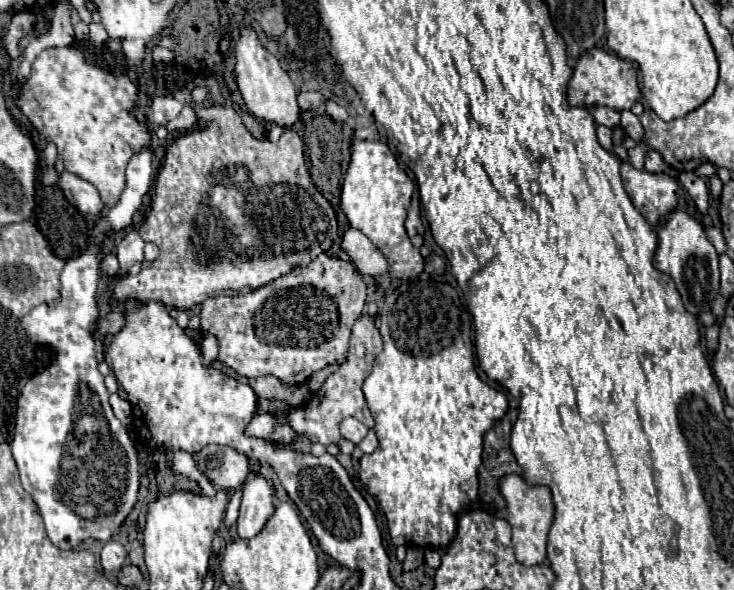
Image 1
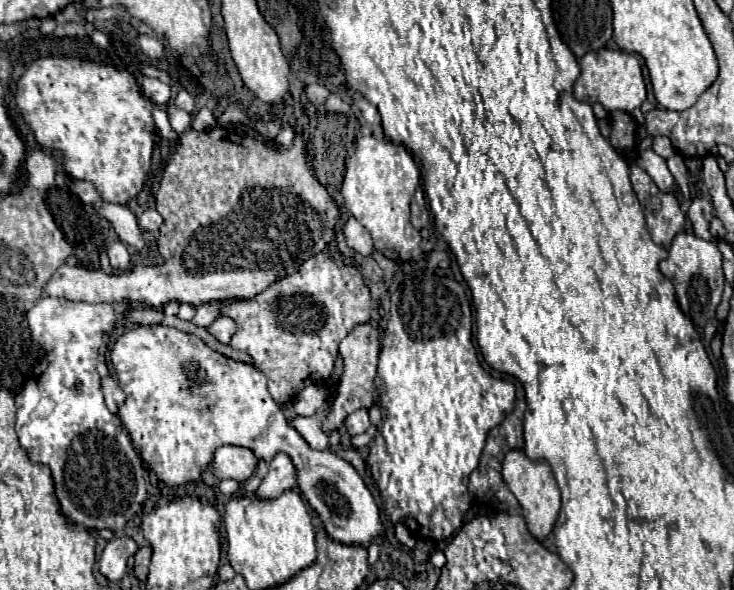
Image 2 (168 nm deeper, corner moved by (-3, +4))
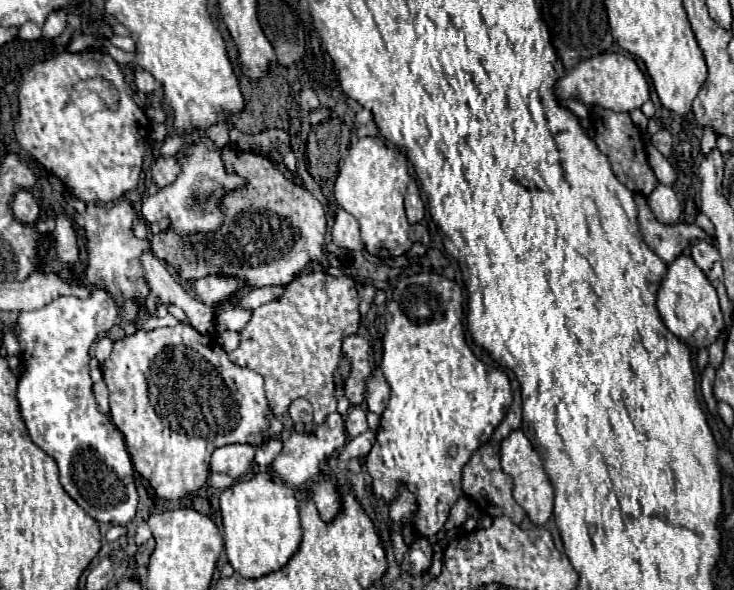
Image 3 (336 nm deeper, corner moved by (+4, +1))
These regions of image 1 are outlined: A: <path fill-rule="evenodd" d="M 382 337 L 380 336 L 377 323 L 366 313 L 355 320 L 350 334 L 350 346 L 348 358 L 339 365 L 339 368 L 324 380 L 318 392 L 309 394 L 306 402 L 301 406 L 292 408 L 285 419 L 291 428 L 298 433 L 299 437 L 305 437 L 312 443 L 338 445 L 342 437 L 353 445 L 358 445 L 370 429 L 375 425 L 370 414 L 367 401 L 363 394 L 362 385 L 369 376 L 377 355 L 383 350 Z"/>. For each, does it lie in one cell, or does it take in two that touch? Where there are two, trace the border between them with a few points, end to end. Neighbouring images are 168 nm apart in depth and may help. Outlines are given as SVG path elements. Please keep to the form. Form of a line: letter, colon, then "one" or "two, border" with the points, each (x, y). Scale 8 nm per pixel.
A: two, border (369, 429), (355, 416), (348, 416), (339, 425), (339, 433), (342, 436)

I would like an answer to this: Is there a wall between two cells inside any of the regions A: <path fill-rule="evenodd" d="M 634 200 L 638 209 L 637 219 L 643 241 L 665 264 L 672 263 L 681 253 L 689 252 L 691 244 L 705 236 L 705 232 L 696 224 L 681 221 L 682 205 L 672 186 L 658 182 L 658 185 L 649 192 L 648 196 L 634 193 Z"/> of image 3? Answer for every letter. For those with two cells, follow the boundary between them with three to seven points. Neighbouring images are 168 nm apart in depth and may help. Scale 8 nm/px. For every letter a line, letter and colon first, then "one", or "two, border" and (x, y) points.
A: two, border (646, 196), (645, 198), (650, 210), (659, 220), (666, 223), (680, 221)

